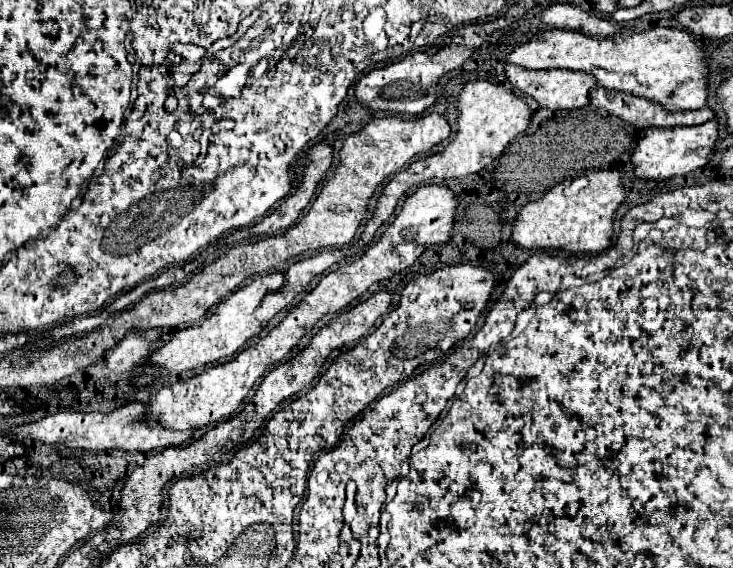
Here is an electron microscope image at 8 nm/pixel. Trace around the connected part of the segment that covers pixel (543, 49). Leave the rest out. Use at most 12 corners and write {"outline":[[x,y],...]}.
{"outline":[[539,31],[505,63],[589,73],[605,89],[695,111],[705,55],[687,31],[605,39]]}

